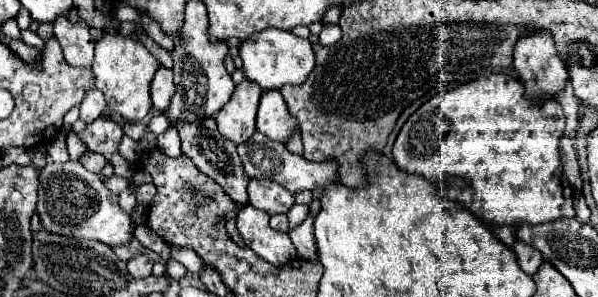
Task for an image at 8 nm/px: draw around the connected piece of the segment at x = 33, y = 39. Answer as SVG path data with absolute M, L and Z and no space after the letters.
M23 29L21 31L21 41L25 45L29 45L29 47L35 47L35 49L41 49L43 47L43 39L35 31L31 31L31 29Z

